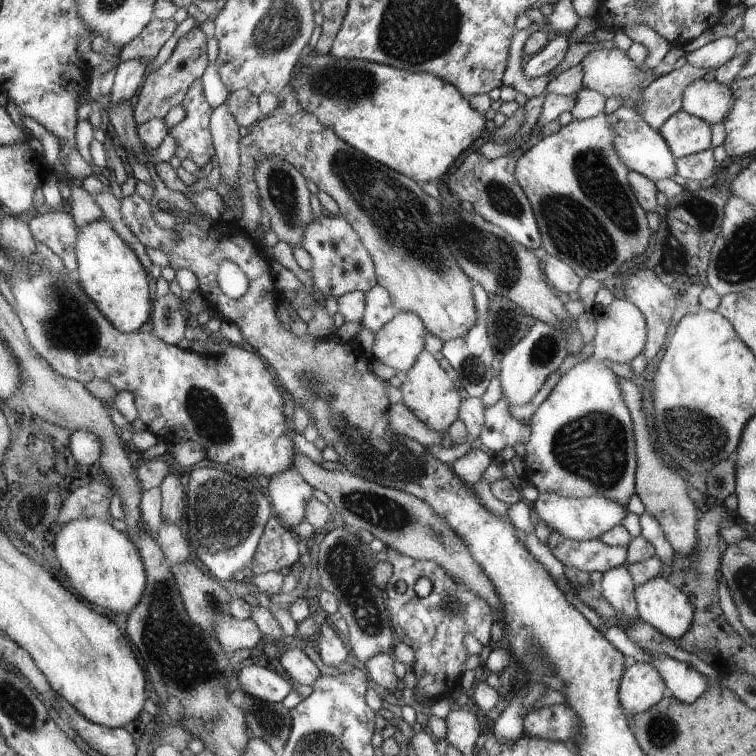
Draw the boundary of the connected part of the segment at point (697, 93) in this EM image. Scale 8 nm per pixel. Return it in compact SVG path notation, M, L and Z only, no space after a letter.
M699 79L692 82L682 96L681 111L700 118L710 125L722 123L734 107L734 94L728 85L718 81L706 82Z

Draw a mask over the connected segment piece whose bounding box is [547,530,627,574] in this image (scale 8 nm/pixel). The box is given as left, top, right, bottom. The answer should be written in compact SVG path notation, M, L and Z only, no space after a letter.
M551 530L547 546L564 566L586 571L588 574L595 570L605 573L622 566L627 558L625 546L610 546L599 538L587 541L572 540L556 530Z

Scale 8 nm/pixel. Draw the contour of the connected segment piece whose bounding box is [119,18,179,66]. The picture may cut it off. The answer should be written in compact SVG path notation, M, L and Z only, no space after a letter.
M173 18L168 20L152 20L138 38L134 38L128 46L124 46L119 54L123 60L144 60L148 66L167 40L172 38L174 31L178 28Z

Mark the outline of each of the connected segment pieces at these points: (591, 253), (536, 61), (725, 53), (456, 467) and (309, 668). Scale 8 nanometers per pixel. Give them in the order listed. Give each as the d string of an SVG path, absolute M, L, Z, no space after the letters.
M603 111L594 117L573 119L556 134L542 136L516 164L516 178L530 201L547 254L565 262L580 278L593 278L601 283L612 276L620 264L642 254L650 242L646 210L627 179L632 170L616 152L617 138L609 116Z
M567 34L553 35L549 45L537 54L534 54L524 66L522 73L525 78L536 79L543 75L548 75L551 70L554 70L564 59L568 44Z
M720 38L715 42L710 42L702 46L695 52L686 55L686 63L694 67L704 68L706 71L717 69L729 62L737 52L739 43L735 38Z
M474 445L465 455L452 462L451 467L460 480L472 485L482 481L482 474L491 464L491 456L483 448Z
M294 648L282 651L277 658L291 680L298 685L314 685L323 675L320 668L310 660L304 651Z

